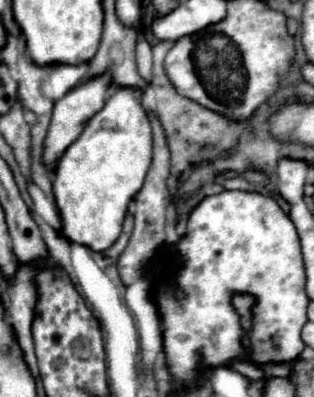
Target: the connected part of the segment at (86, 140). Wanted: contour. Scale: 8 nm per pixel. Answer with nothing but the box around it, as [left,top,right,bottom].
[53,87,151,251]

